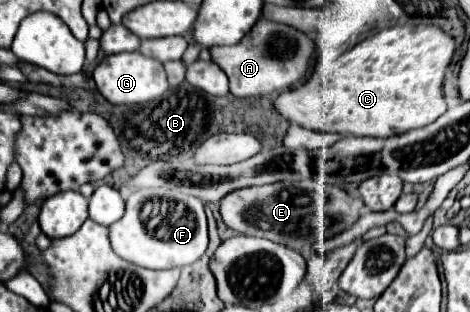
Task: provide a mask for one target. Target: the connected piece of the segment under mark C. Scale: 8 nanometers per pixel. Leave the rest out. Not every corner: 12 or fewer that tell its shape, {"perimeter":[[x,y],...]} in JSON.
{"perimeter":[[391,26],[277,96],[287,122],[389,138],[447,110],[453,38]]}

